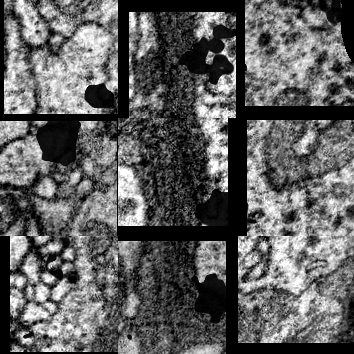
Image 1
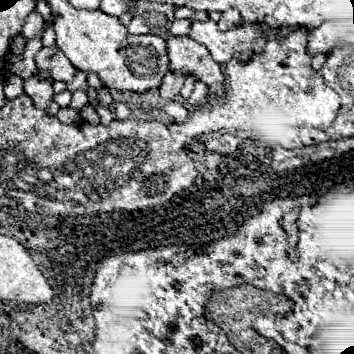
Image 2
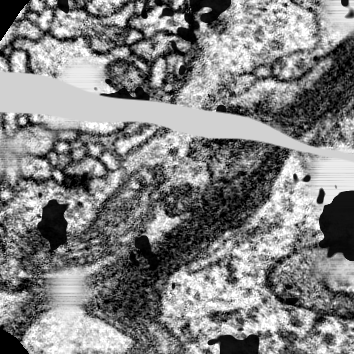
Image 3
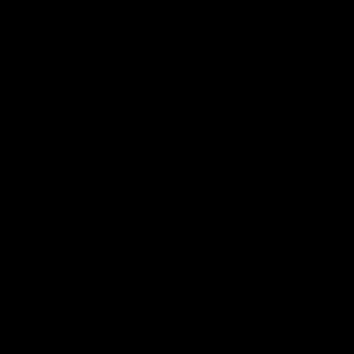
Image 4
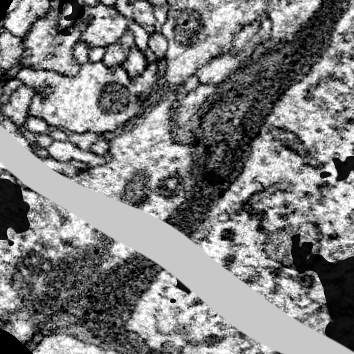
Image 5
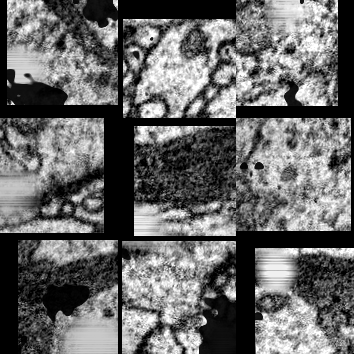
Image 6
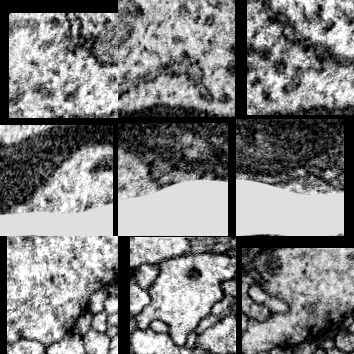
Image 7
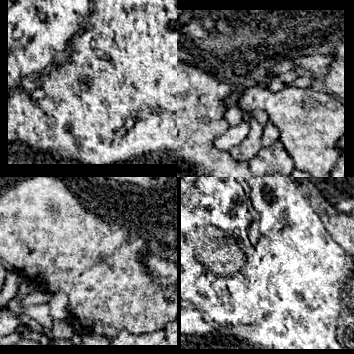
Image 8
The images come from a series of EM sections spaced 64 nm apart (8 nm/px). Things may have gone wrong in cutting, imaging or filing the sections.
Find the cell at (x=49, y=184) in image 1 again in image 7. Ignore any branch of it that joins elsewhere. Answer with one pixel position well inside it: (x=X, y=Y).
(x=230, y=288)

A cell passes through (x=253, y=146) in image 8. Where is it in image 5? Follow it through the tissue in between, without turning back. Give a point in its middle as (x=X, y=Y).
(x=142, y=14)

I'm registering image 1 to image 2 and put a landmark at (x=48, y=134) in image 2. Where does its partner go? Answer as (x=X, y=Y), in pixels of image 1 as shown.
(x=72, y=310)

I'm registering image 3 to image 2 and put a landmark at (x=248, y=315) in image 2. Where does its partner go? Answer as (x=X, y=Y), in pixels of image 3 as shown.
(x=322, y=277)

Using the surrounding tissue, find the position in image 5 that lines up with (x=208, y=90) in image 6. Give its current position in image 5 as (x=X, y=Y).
(x=91, y=57)

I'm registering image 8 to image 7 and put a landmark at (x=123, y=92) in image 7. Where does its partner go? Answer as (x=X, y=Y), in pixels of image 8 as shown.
(x=196, y=313)

